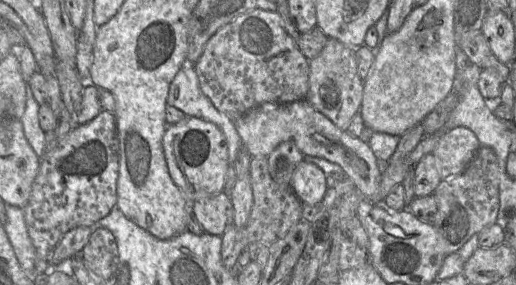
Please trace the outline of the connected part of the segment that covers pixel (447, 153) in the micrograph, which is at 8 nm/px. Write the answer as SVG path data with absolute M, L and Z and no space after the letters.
M466 127L443 132L432 151L442 179L461 174L480 147L477 136Z

